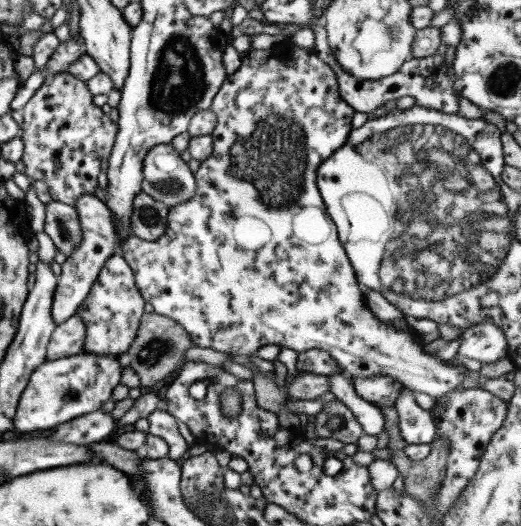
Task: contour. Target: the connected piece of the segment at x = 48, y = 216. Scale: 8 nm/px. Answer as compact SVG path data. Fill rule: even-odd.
M51 200L44 207L43 232L52 240L56 251L67 258L81 243L81 225L76 209L70 205Z

